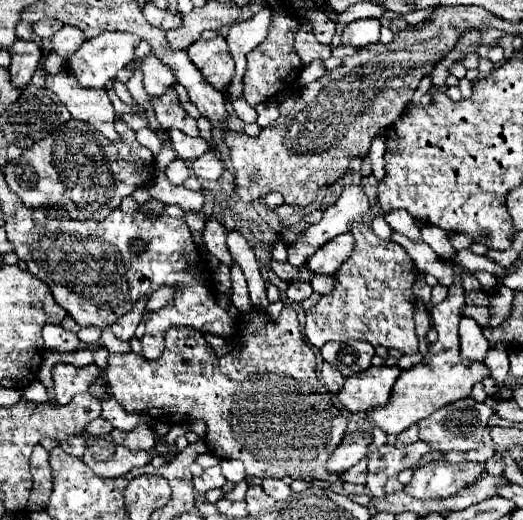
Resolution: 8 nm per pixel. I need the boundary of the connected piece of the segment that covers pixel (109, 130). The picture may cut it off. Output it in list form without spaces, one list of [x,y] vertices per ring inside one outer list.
[[[68,72],[48,76],[46,88],[50,88],[60,98],[60,102],[68,108],[74,120],[92,124],[98,132],[108,138],[108,142],[120,140],[120,134],[114,128],[116,112],[106,90],[82,88],[76,78],[72,78]]]

